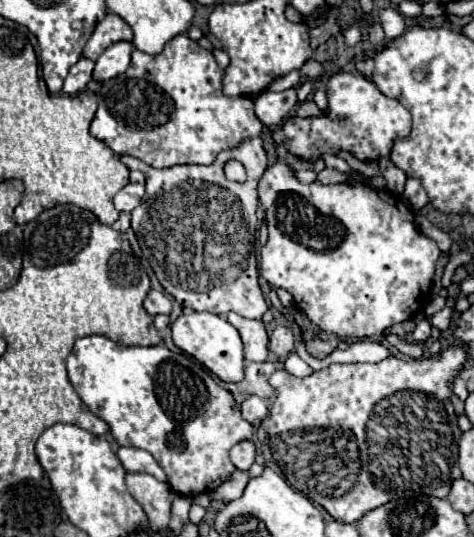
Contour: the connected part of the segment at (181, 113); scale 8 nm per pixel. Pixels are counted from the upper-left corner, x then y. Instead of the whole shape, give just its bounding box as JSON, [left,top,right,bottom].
[91,35,263,169]

